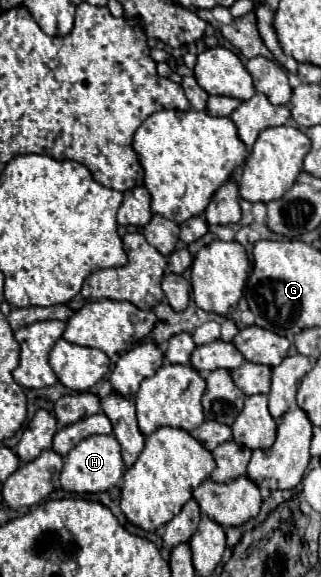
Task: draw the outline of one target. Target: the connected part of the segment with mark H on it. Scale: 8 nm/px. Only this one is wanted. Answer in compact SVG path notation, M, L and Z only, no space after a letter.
M91 435L83 439L73 451L69 451L59 481L67 493L103 493L117 485L123 471L125 465L121 459L119 441L113 435Z

